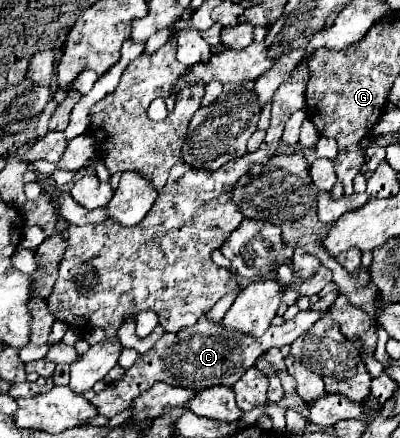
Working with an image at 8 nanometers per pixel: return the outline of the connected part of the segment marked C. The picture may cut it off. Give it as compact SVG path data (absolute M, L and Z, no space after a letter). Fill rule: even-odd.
M307 310L299 312L293 320L283 322L281 326L269 326L267 332L261 338L237 334L233 330L225 330L219 324L213 324L207 316L201 316L201 320L189 328L181 330L179 334L165 334L149 352L141 354L137 362L125 372L125 376L117 382L111 382L103 392L99 392L91 402L99 408L99 412L107 418L113 418L115 414L123 412L131 402L139 396L139 392L145 392L153 386L153 382L167 382L173 386L189 386L189 388L209 388L215 384L233 386L247 368L255 364L255 360L269 348L283 348L291 344L295 338L299 338L303 332L311 328L313 322L317 322L323 312Z

